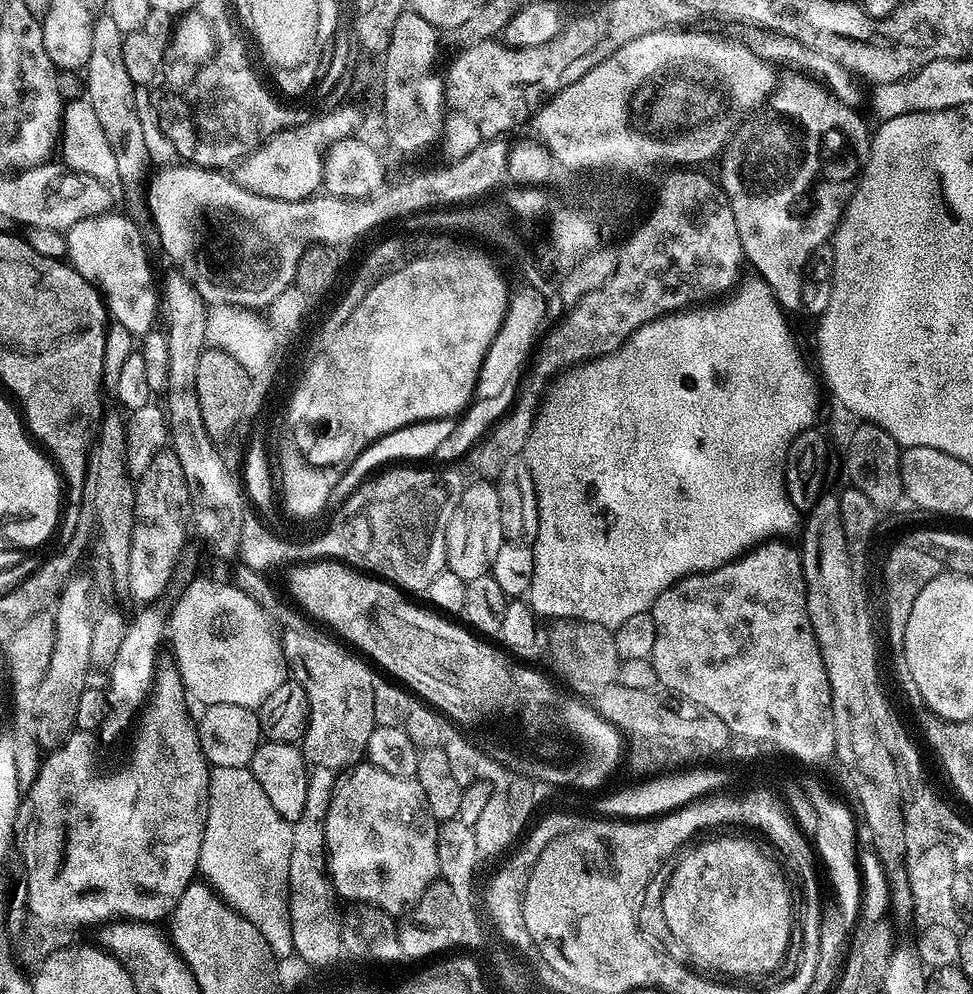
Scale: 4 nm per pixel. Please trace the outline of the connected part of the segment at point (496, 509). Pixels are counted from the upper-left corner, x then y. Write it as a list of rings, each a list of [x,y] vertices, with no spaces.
[[[481,481],[465,485],[458,509],[454,510],[446,532],[447,569],[465,583],[491,573],[495,555],[505,541],[500,491],[491,481]]]

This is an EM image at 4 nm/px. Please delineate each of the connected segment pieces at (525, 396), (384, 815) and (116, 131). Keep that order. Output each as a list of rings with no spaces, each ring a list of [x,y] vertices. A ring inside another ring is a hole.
[[[704,170],[669,172],[672,173],[661,182],[660,189],[652,200],[652,211],[641,219],[642,222],[636,229],[633,227],[627,233],[628,241],[622,246],[619,245],[617,268],[613,270],[612,276],[569,307],[566,312],[568,317],[557,328],[550,329],[544,341],[539,341],[540,353],[536,356],[536,365],[533,366],[528,381],[522,386],[519,385],[511,409],[492,425],[479,445],[480,468],[485,472],[485,477],[499,477],[500,471],[523,453],[530,438],[530,430],[536,421],[536,414],[540,410],[542,397],[554,378],[587,361],[617,352],[640,328],[661,317],[668,317],[687,309],[687,304],[699,305],[696,304],[699,300],[720,296],[732,287],[737,287],[741,279],[740,267],[745,267],[746,261],[742,250],[742,238],[738,238],[738,226],[734,223],[734,210],[730,210],[730,202],[723,188],[713,177],[711,180]]]
[[[367,762],[357,763],[348,774],[349,776],[345,780],[343,777],[333,787],[332,801],[324,818],[324,851],[326,853],[328,878],[331,880],[333,889],[341,901],[357,900],[355,902],[357,905],[380,908],[381,911],[388,913],[393,918],[403,917],[422,898],[422,894],[426,889],[431,884],[437,883],[440,874],[438,870],[438,838],[436,837],[438,821],[428,813],[428,805],[424,803],[424,795],[420,793],[420,786],[415,779],[394,778],[394,774],[386,774],[386,770],[378,770],[378,766]]]
[[[107,14],[97,15],[93,19],[92,30],[90,58],[82,76],[86,85],[86,98],[90,106],[94,106],[94,114],[98,114],[102,130],[106,130],[106,142],[110,142],[110,150],[114,150],[121,181],[128,182],[135,178],[149,157],[146,138],[142,138],[142,124],[138,122],[136,114],[134,85],[130,74],[126,74],[126,66],[122,66],[124,33],[118,30],[117,24]]]

